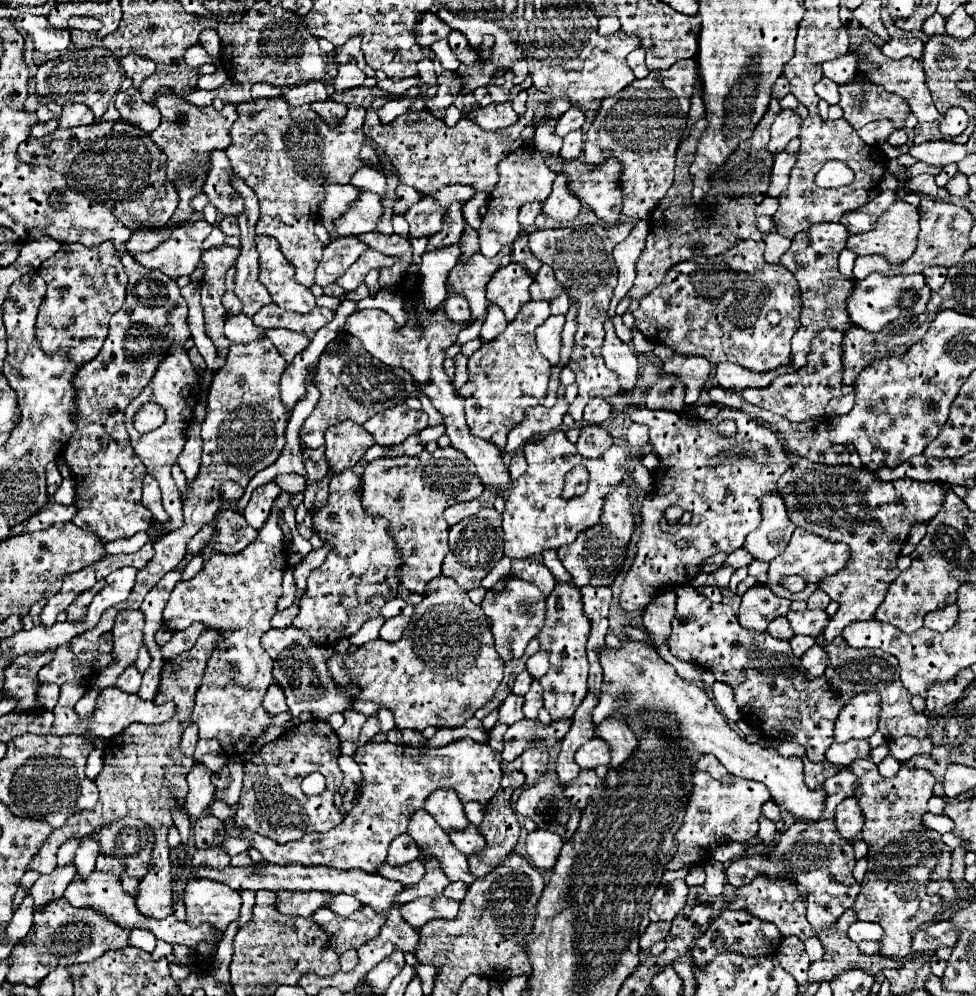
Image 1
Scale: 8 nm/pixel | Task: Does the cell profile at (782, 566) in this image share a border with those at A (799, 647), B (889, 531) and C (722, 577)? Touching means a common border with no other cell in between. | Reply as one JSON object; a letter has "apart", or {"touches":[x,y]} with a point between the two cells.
{"A":"apart","B":{"touches":[830,541]},"C":"apart"}

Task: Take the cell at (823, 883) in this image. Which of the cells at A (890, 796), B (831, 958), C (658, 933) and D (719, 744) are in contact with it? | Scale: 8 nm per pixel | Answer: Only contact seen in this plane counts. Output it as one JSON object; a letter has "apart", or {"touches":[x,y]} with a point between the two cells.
{"A":{"touches":[856,779]},"B":{"touches":[824,928]},"C":"apart","D":{"touches":[822,810]}}

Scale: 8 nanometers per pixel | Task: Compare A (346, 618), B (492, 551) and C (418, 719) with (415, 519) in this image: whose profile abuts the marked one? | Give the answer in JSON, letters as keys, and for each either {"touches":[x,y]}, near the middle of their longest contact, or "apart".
{"A":{"touches":[389,528]},"B":{"touches":[448,552]},"C":{"touches":[429,581]}}

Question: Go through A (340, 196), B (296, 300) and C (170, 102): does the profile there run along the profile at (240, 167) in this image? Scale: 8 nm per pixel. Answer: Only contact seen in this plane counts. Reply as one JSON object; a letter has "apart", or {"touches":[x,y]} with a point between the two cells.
{"A":{"touches":[324,195]},"B":{"touches":[286,259]},"C":{"touches":[231,127]}}

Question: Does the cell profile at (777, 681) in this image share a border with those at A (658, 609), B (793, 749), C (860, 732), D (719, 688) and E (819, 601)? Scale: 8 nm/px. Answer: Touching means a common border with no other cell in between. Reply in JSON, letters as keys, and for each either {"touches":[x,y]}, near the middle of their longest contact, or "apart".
{"A":{"touches":[674,614]},"B":{"touches":[796,743]},"C":{"touches":[836,720]},"D":{"touches":[733,696]},"E":"apart"}

